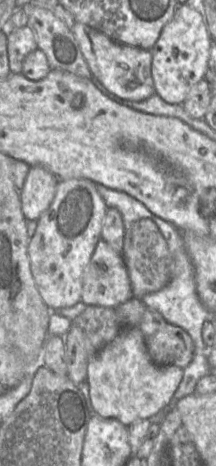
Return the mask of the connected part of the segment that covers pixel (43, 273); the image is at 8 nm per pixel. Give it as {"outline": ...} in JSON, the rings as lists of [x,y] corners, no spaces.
{"outline":[[[86,178],[65,179],[59,180],[52,203],[37,220],[28,255],[37,289],[52,311],[72,307],[81,301],[83,275],[102,237],[107,209],[96,183]]]}

